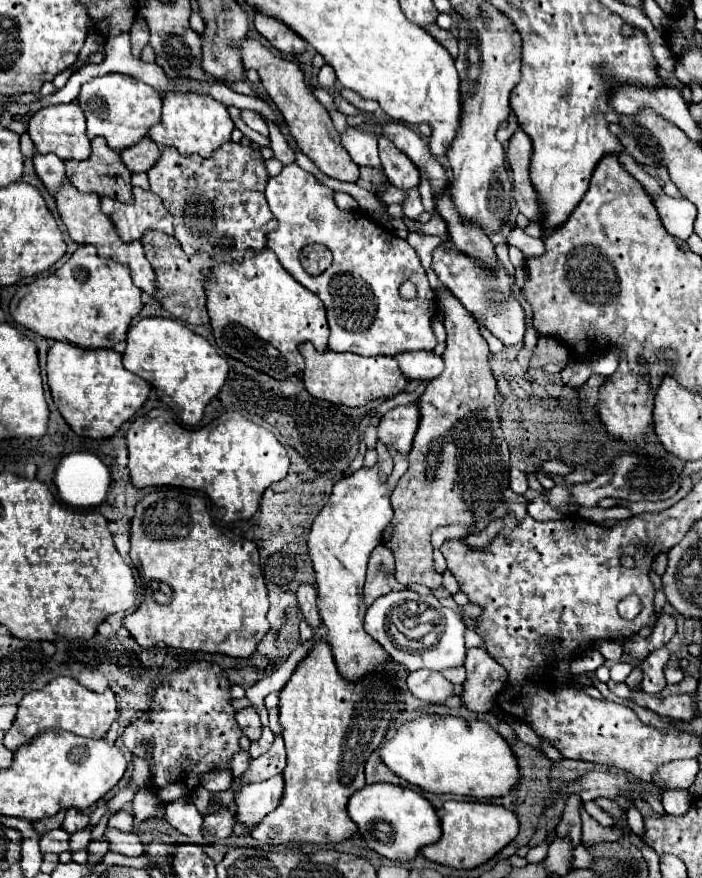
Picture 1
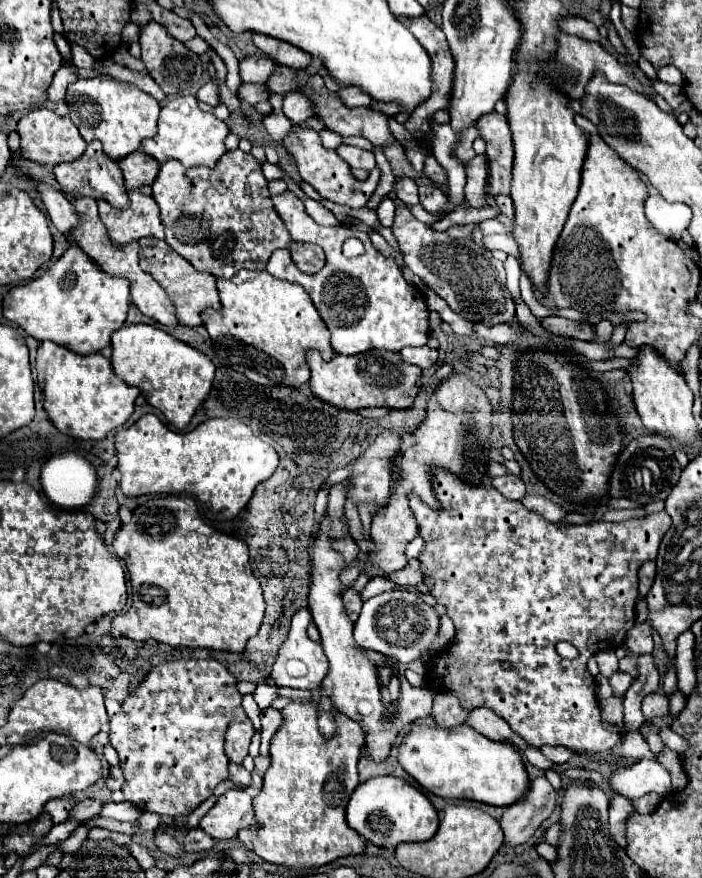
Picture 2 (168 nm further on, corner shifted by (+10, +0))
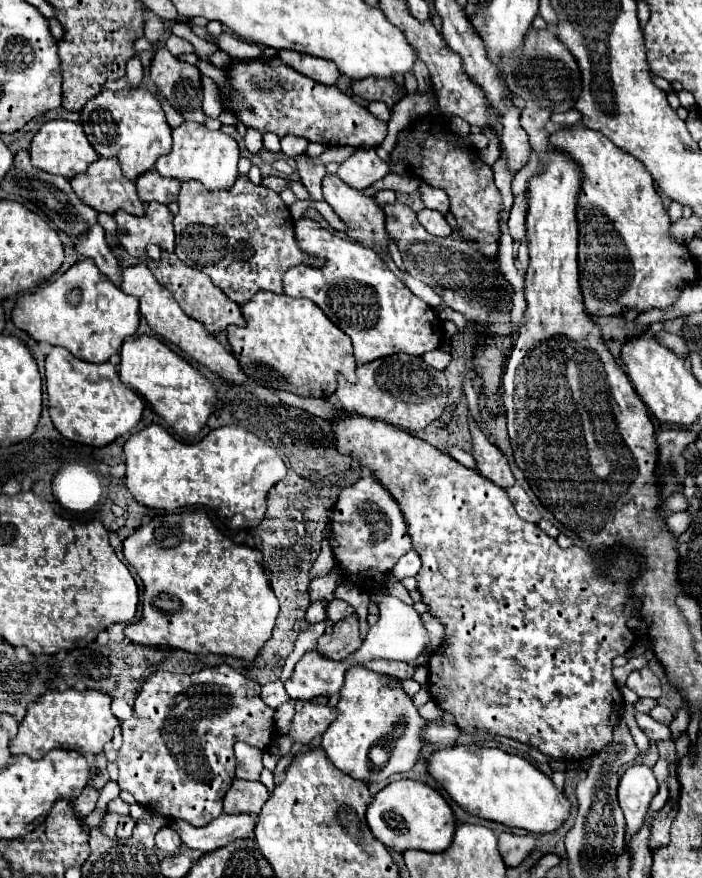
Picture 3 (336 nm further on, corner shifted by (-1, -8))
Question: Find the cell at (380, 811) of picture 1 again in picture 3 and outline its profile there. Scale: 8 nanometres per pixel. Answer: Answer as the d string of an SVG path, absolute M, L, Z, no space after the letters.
M414 779L394 781L386 785L382 791L378 791L372 803L368 805L366 819L374 837L382 841L386 847L400 853L406 849L420 849L434 853L444 851L450 847L456 829L456 819L446 799L430 785Z

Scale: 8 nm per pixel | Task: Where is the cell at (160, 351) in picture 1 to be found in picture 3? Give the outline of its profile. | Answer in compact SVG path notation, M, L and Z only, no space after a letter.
M142 335L138 339L126 339L120 351L118 375L120 381L140 393L182 439L198 435L216 403L216 389L190 363L178 357L168 345L164 345L156 337Z

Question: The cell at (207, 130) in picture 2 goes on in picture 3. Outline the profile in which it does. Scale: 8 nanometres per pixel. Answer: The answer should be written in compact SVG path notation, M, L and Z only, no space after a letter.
M188 121L176 127L172 131L172 137L172 151L156 161L156 171L162 177L172 177L178 181L200 181L210 191L220 191L228 189L228 185L234 185L234 181L238 179L240 149L230 135L224 135L222 131L210 131L206 129L206 125Z

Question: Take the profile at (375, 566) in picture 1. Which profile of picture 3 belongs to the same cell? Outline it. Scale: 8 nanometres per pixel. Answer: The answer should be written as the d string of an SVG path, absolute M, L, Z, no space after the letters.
M350 615L334 625L332 635L322 635L316 643L316 651L322 653L322 657L330 657L334 661L346 659L362 645L360 631L358 631L358 617Z

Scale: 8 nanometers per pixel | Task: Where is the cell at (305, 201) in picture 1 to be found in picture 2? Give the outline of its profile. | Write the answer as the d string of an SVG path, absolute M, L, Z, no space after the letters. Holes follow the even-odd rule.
M285 191L281 195L271 195L275 211L283 219L287 231L291 233L291 241L309 241L319 245L325 255L325 267L315 273L307 275L301 273L293 263L289 249L275 249L267 263L267 271L283 281L301 285L309 297L313 299L315 309L319 311L321 319L325 321L331 333L331 347L339 355L359 355L371 349L385 349L385 351L401 351L407 345L419 347L425 345L429 339L429 325L427 325L427 305L421 293L409 285L397 261L393 257L381 255L369 241L365 231L353 231L347 225L325 227L317 225L305 211L305 203L293 191ZM347 237L357 237L365 245L365 253L359 257L345 257L341 253L341 245Z

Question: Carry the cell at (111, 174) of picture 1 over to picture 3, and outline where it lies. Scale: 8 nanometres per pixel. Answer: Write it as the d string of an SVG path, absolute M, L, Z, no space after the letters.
M100 157L96 163L92 163L88 167L88 171L84 175L74 177L70 183L72 183L72 189L78 193L78 197L86 205L94 207L100 213L110 213L112 215L118 209L124 209L126 213L132 213L132 215L142 215L144 213L142 201L138 199L138 193L136 193L136 185L122 175L118 159L102 159Z

